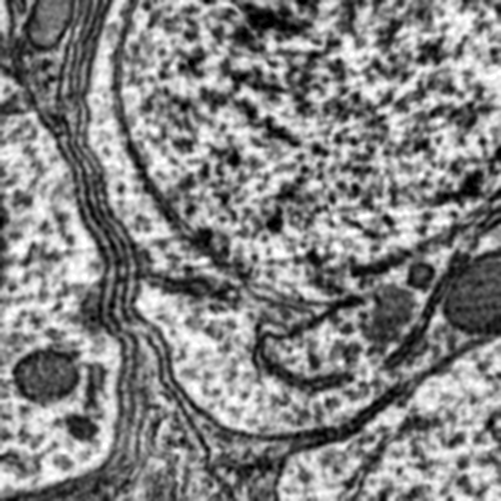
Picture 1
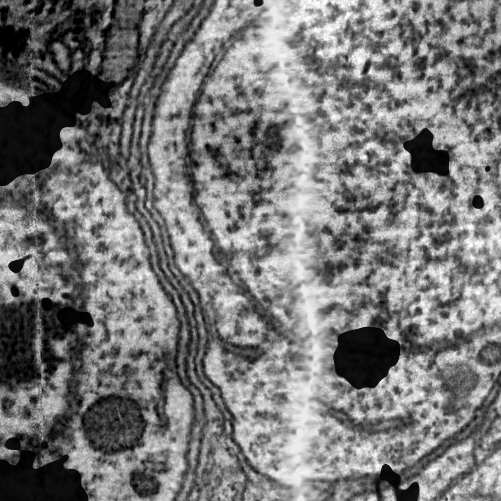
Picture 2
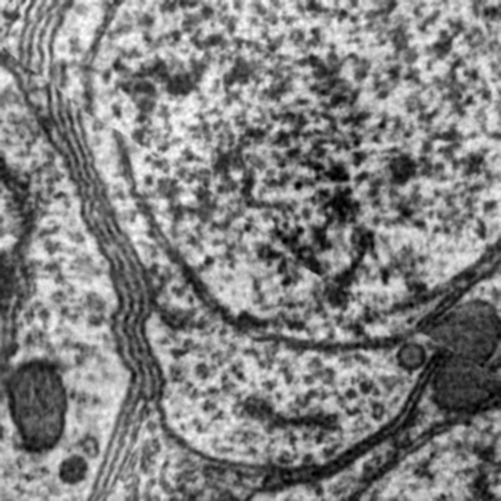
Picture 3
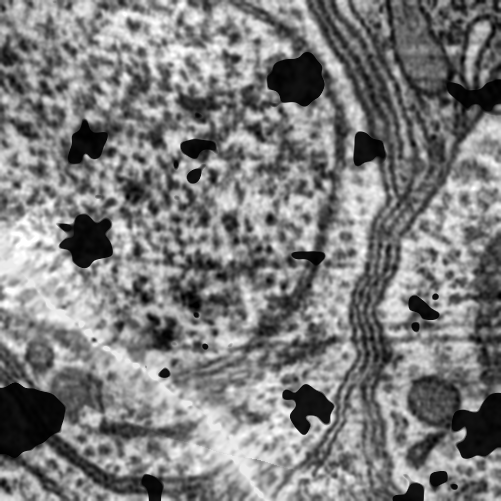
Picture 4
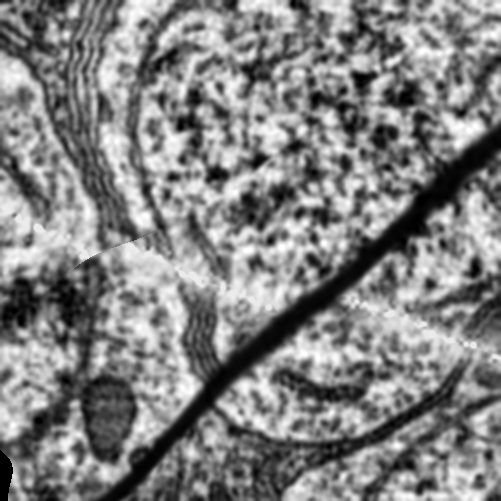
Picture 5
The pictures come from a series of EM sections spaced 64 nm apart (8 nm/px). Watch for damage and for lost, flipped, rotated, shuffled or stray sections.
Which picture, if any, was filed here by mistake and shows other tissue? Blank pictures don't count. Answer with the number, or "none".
none

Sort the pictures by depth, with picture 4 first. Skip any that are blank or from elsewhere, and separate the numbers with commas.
4, 1, 2, 3, 5

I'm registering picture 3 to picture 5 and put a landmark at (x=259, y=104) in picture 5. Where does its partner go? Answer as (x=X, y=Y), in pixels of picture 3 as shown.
(x=214, y=75)

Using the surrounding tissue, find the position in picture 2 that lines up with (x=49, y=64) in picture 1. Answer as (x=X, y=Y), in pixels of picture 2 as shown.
(x=113, y=116)

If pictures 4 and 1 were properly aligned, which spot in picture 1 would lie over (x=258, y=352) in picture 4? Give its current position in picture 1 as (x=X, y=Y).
(x=236, y=280)

